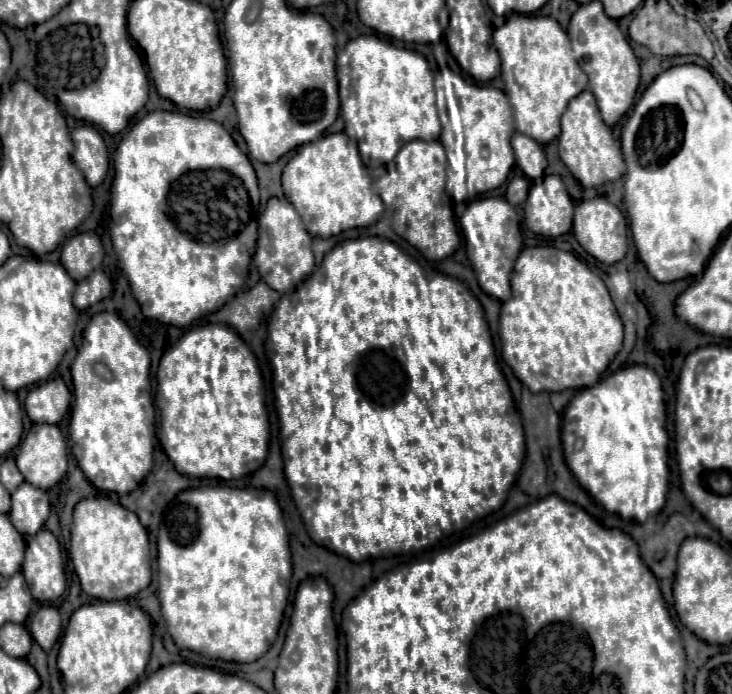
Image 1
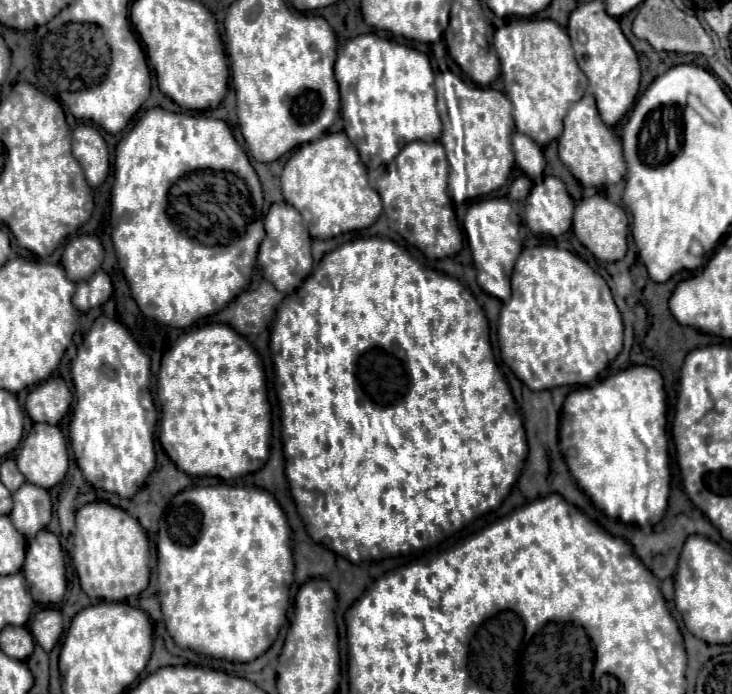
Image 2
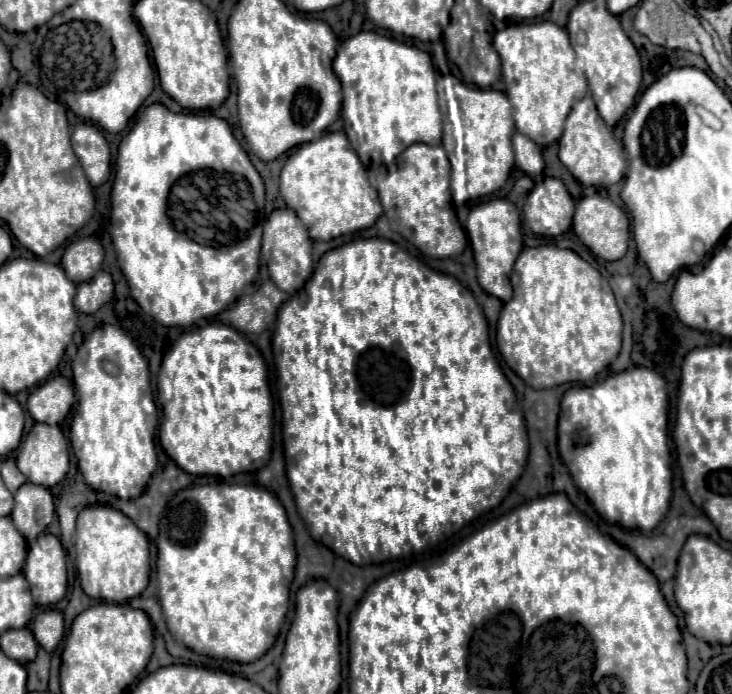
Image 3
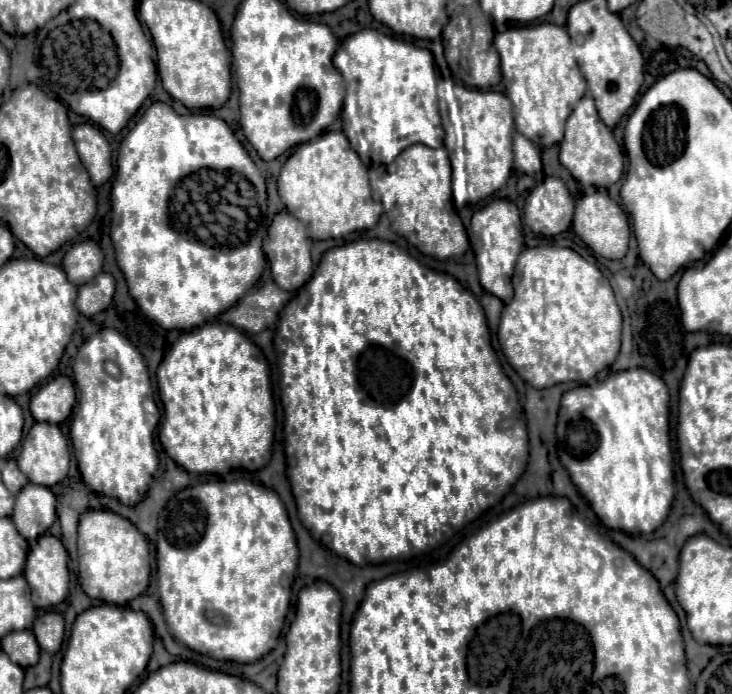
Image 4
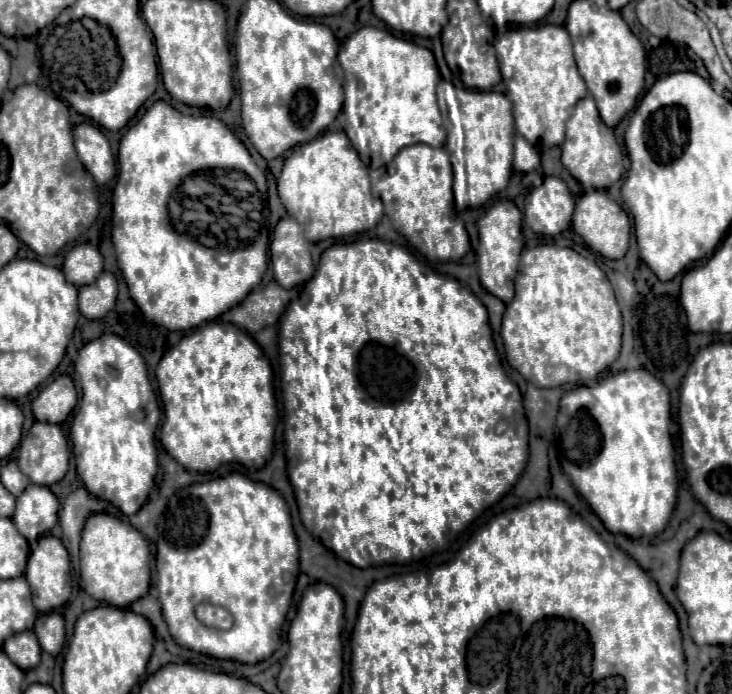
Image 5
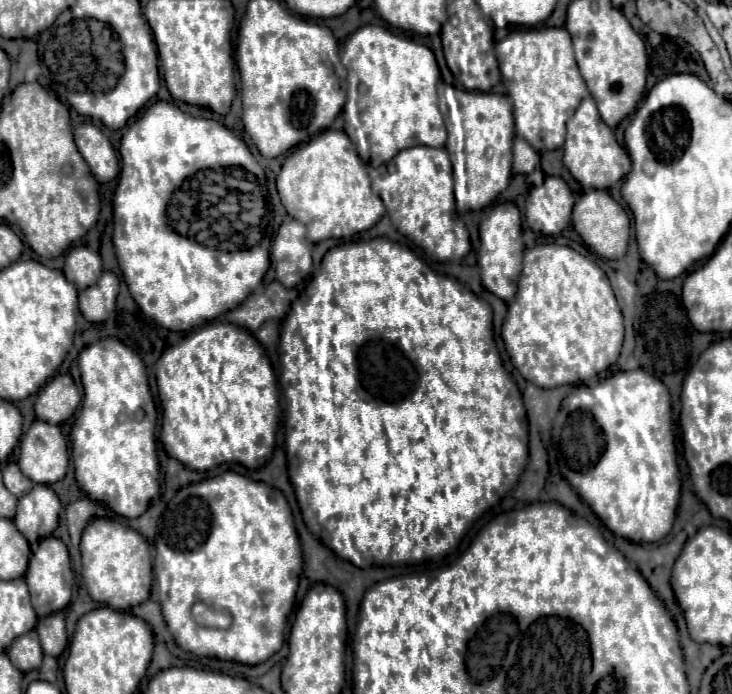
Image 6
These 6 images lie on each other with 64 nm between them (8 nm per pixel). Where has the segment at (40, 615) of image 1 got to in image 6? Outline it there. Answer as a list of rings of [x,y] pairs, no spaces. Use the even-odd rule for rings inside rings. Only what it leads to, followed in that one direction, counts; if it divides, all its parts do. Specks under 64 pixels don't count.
[[[54,612],[50,616],[40,618],[38,624],[36,624],[36,632],[40,636],[40,644],[42,644],[44,654],[60,656],[62,650],[66,648],[66,644],[68,644],[62,612]]]

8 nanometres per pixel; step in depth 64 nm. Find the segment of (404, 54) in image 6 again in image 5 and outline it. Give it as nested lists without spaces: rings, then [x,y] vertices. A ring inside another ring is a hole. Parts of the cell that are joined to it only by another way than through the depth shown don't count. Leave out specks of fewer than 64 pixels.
[[[364,26],[341,43],[338,62],[346,74],[344,76],[346,100],[342,108],[342,126],[354,150],[358,152],[360,160],[368,168],[380,168],[392,162],[392,158],[410,144],[422,142],[434,148],[444,146],[446,130],[442,128],[442,116],[436,104],[436,84],[438,84],[440,74],[436,68],[436,60],[428,48],[396,38],[386,30]]]

